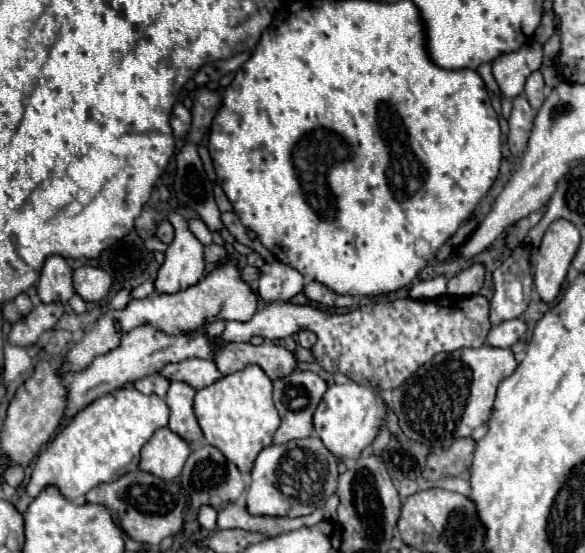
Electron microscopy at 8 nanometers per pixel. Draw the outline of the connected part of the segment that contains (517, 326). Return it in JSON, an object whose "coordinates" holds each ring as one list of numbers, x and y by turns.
{"coordinates":[[509,319,509,321,503,321,503,323,495,325,489,331,487,341,493,347,513,347,525,331,527,331,527,325,525,325,523,319]]}

